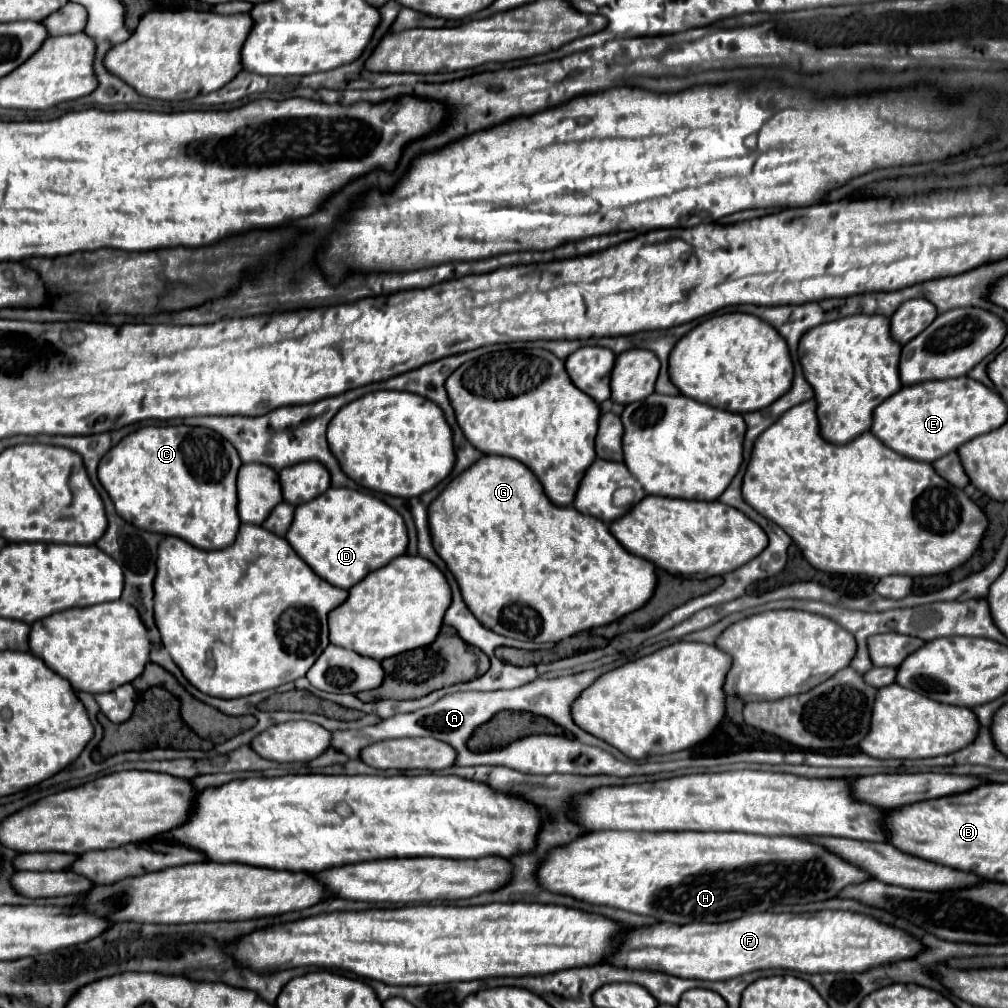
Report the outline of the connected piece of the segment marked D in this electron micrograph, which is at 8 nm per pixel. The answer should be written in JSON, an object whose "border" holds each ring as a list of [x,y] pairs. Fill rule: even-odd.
{"border":[[[330,487],[326,493],[318,495],[310,503],[302,503],[302,507],[296,507],[296,515],[286,533],[286,539],[290,541],[294,551],[314,569],[316,575],[340,589],[354,587],[368,573],[384,567],[392,559],[406,553],[408,547],[408,533],[400,513],[396,513],[390,505],[386,505],[382,499],[374,495],[346,487]]]}

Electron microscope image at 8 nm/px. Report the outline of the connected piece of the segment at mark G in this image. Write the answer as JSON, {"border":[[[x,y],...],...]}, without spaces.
{"border":[[[484,455],[480,461],[476,461],[468,471],[464,471],[460,477],[456,477],[448,489],[432,503],[430,509],[430,531],[432,531],[432,541],[434,541],[434,549],[438,551],[438,555],[446,561],[448,569],[454,573],[462,597],[466,601],[466,605],[470,607],[470,611],[476,615],[476,619],[496,631],[498,635],[506,635],[512,639],[520,639],[520,641],[534,641],[534,643],[546,643],[546,641],[562,641],[566,637],[572,637],[580,631],[588,631],[592,627],[600,627],[600,625],[608,625],[612,621],[618,621],[620,617],[640,609],[654,593],[656,587],[656,567],[636,555],[630,555],[620,543],[618,539],[614,539],[614,535],[610,533],[608,525],[602,523],[600,519],[594,519],[590,515],[582,515],[576,513],[574,507],[556,507],[544,493],[542,485],[538,483],[536,475],[524,465],[518,463],[516,459],[510,457],[498,457],[498,455]]]}

